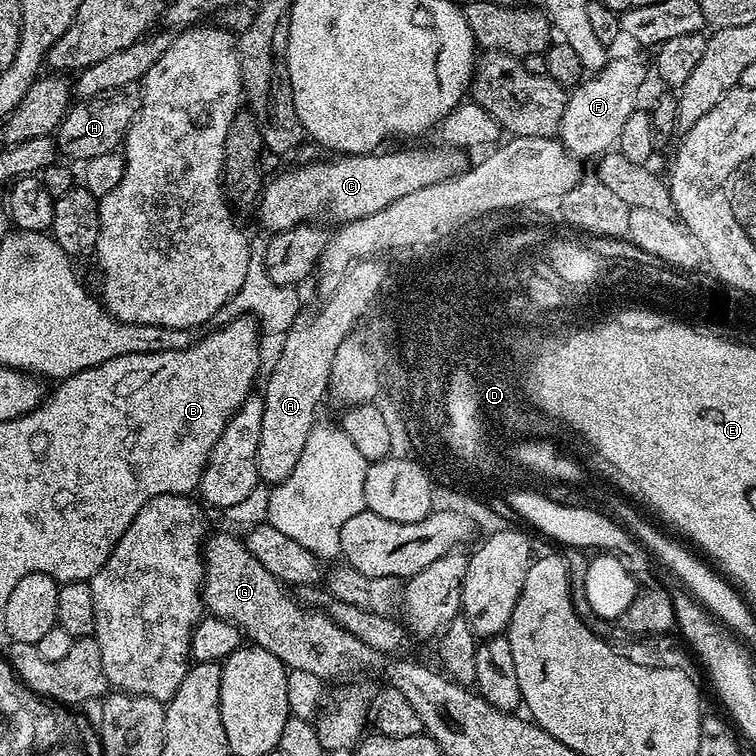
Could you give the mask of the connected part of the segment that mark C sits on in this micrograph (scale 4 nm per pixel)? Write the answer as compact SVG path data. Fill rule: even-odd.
M431 146L410 152L384 152L379 154L365 154L362 156L345 156L332 160L320 160L317 164L304 164L301 168L292 168L289 172L281 171L273 175L272 180L263 185L258 201L260 224L269 228L269 233L285 232L291 228L298 228L305 222L316 222L319 216L333 216L337 222L347 222L364 219L391 203L398 201L406 194L414 194L414 190L422 190L431 184L443 180L450 180L467 172L470 167L469 154L465 149L455 146Z

